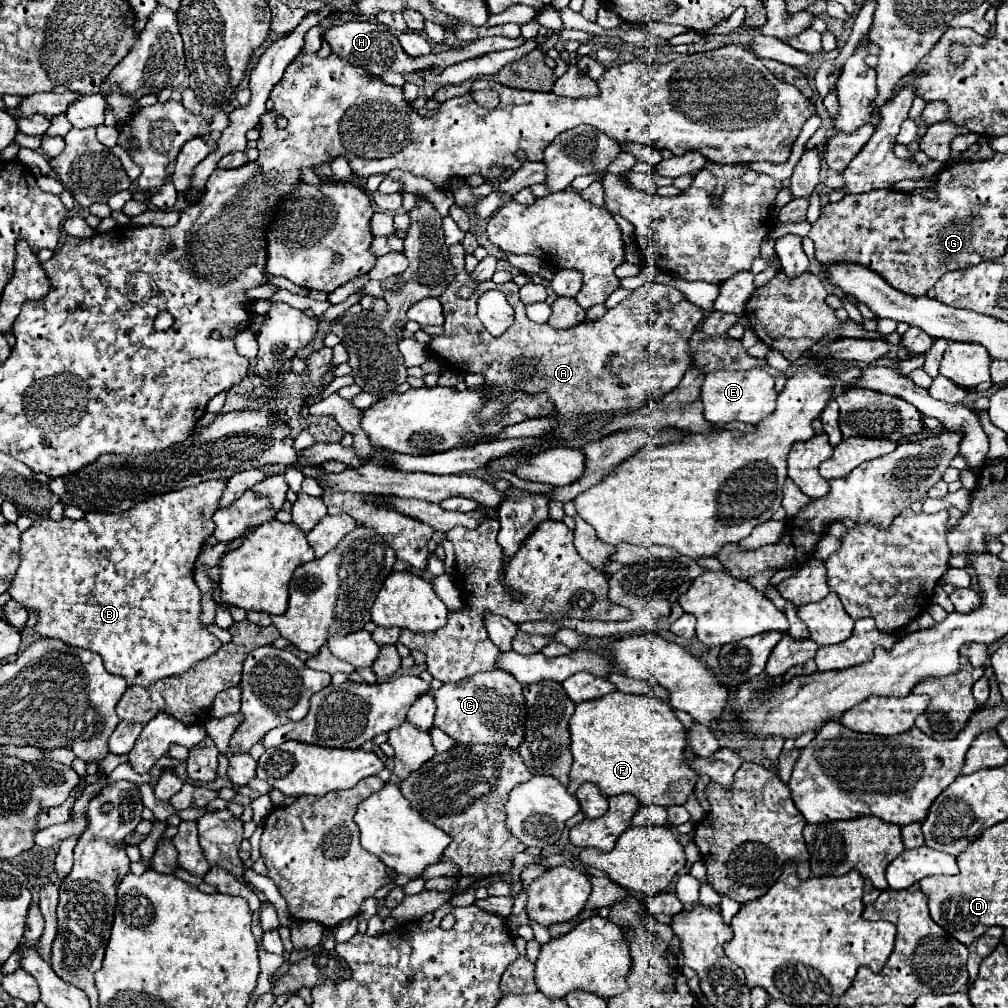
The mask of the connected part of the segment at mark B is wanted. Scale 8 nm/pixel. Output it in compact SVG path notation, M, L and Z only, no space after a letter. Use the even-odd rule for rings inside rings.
M211 479L211 481L203 481L199 485L193 487L185 487L181 491L169 491L151 499L145 499L141 503L137 503L135 507L127 509L127 511L119 511L119 513L87 513L87 517L73 521L63 517L61 521L53 521L53 519L37 519L23 535L21 535L21 565L15 573L15 579L9 587L9 595L21 603L23 607L27 607L27 611L37 613L37 625L35 631L41 637L51 637L51 639L61 639L73 647L83 647L83 649L91 649L95 653L99 653L103 657L103 665L109 673L113 675L121 675L127 679L129 685L139 685L139 687L149 687L153 683L157 683L159 679L165 677L173 677L173 675L181 675L185 671L189 671L191 667L195 667L197 663L201 663L203 659L211 657L215 651L219 651L219 647L223 645L215 635L209 633L209 629L201 623L201 591L197 587L197 583L193 581L193 567L195 561L203 549L203 545L207 543L207 539L213 535L213 521L211 515L215 513L215 509L219 507L219 497L223 495L225 489L225 479Z

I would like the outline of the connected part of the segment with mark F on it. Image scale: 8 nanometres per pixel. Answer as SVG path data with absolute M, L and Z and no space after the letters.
M621 691L609 693L599 699L583 701L575 707L575 713L569 721L569 733L571 733L571 777L569 777L569 793L575 796L579 785L583 783L595 783L599 791L605 797L631 793L635 795L641 805L683 805L691 789L695 787L699 775L691 771L683 759L685 759L685 727L681 721L673 715L673 709L649 695L627 695Z

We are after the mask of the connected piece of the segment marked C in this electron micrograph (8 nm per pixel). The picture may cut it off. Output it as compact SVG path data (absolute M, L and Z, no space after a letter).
M503 669L479 671L457 683L443 683L441 689L435 691L435 705L435 725L457 743L499 743L517 749L523 739L525 699L519 681Z

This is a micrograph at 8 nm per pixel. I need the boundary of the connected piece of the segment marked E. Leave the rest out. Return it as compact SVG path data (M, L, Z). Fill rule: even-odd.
M751 369L751 371L713 371L705 375L701 385L701 403L705 405L705 419L709 423L759 423L761 419L769 417L777 405L775 393L775 379L765 369Z

